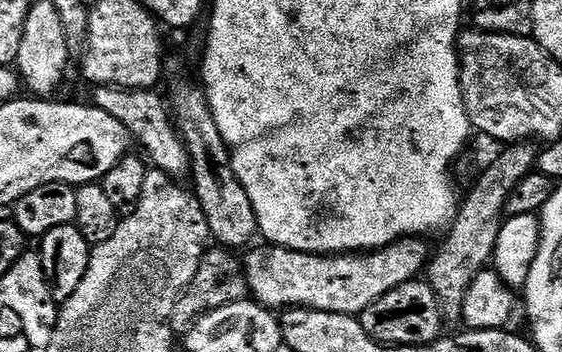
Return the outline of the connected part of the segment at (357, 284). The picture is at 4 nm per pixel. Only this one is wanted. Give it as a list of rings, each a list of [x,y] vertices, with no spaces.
[[[402,240],[383,250],[372,252],[355,252],[342,256],[322,256],[319,254],[304,254],[301,251],[288,250],[286,246],[261,244],[258,250],[250,249],[249,255],[243,258],[245,283],[249,286],[249,294],[260,305],[281,312],[286,308],[302,310],[318,310],[332,314],[351,314],[360,316],[373,302],[384,294],[391,292],[404,282],[416,279],[426,269],[427,254],[421,240]]]

